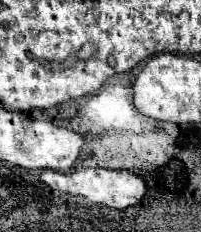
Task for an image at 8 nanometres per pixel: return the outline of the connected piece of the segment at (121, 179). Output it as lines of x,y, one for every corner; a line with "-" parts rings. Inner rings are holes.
75,169
73,173
59,173
59,171
43,171
41,181
49,185
51,189
61,189
73,195
87,197
93,203
107,205
113,209
127,209
135,203
139,203
145,195
145,181
137,177
133,171
127,169

